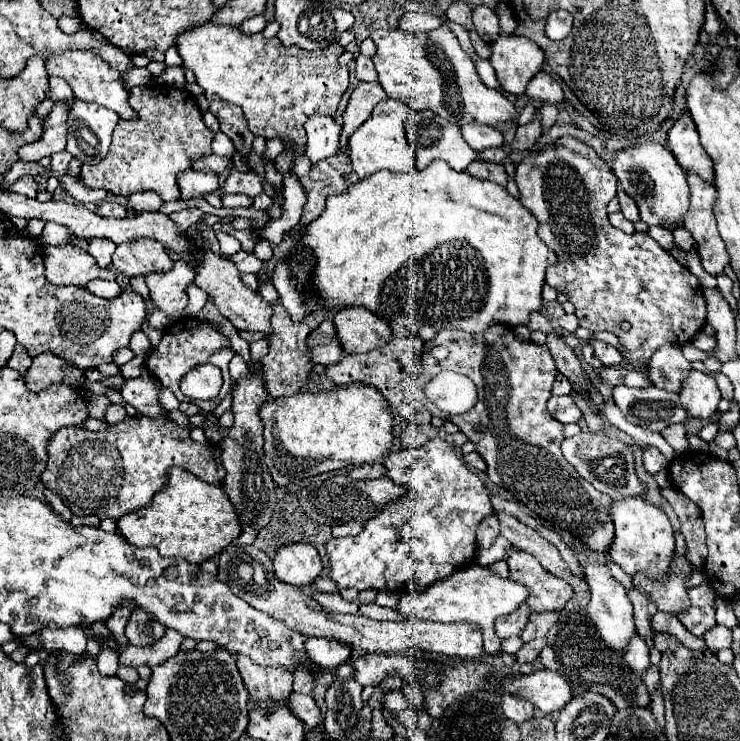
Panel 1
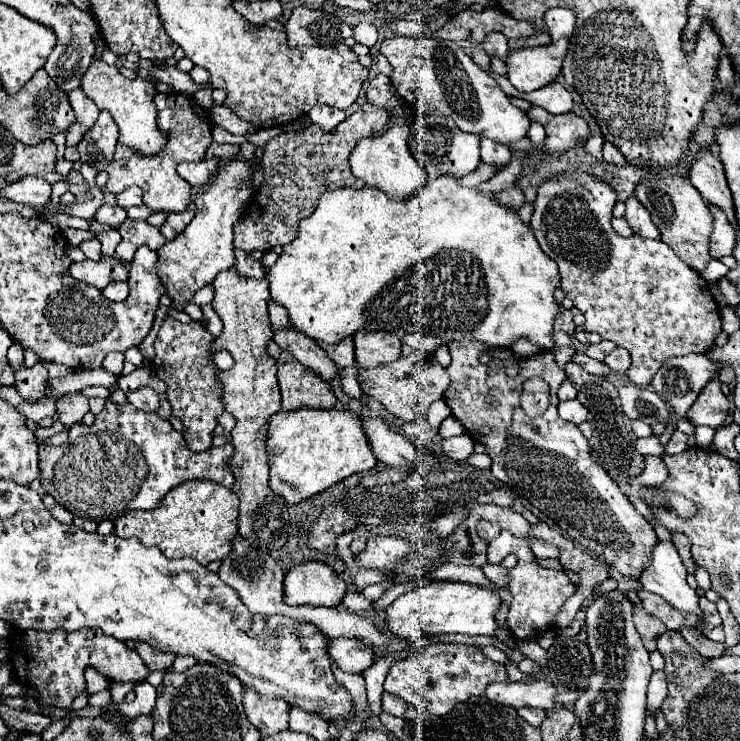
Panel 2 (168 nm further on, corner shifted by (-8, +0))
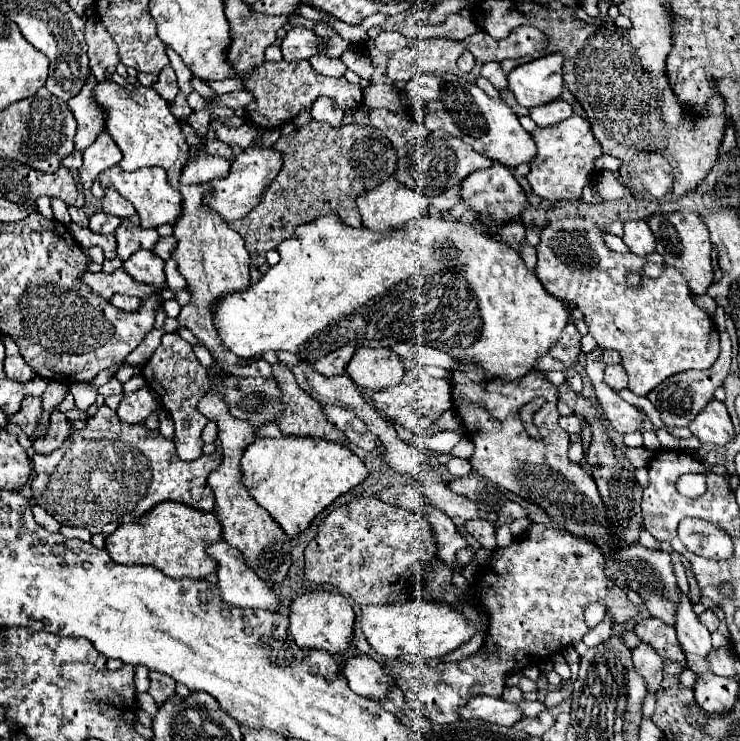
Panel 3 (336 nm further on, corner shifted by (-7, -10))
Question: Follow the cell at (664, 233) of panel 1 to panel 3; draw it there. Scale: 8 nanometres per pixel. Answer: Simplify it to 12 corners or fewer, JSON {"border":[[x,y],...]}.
{"border":[[646,220],[624,222],[622,240],[638,256],[656,248]]}

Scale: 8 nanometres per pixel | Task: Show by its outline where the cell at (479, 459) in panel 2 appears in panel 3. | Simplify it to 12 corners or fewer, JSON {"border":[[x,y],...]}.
{"border":[[452,458],[446,464],[452,476],[472,474],[470,462]]}

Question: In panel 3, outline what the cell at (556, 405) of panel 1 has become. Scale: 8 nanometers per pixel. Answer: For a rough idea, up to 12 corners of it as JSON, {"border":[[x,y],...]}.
{"border":[[576,414],[562,416],[560,426],[568,434],[580,434],[582,422]]}

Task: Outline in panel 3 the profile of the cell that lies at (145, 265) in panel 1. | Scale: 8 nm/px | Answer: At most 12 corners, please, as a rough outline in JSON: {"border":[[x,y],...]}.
{"border":[[138,216],[124,218],[116,230],[118,258],[154,250],[158,232],[140,226]]}

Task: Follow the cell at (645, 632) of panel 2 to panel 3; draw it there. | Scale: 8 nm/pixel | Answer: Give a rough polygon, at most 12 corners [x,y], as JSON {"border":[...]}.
{"border":[[646,642],[632,650],[634,668],[646,678],[648,692],[662,682],[658,652]]}

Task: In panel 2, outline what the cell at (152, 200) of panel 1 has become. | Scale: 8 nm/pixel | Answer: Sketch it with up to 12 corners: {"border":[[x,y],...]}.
{"border":[[131,186],[117,194],[117,204],[141,206],[141,190]]}

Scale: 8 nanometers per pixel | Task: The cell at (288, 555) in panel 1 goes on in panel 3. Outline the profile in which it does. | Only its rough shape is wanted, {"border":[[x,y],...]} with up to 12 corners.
{"border":[[300,590],[290,636],[302,648],[342,652],[352,642],[346,596]]}

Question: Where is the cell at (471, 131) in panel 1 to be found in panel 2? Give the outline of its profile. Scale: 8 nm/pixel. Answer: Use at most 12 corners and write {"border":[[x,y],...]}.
{"border":[[481,138],[481,162],[505,168],[509,146]]}

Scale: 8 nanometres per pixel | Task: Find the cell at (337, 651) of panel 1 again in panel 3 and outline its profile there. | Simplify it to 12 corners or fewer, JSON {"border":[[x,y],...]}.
{"border":[[350,656],[342,668],[350,688],[384,698],[390,678],[370,656]]}

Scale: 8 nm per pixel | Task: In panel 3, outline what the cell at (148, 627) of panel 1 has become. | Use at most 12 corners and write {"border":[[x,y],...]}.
{"border":[[150,672],[150,696],[158,706],[174,694],[176,682]]}

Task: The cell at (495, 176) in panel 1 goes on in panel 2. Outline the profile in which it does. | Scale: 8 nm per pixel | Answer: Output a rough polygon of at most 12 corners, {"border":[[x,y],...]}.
{"border":[[519,188],[497,194],[497,202],[519,212],[525,196]]}

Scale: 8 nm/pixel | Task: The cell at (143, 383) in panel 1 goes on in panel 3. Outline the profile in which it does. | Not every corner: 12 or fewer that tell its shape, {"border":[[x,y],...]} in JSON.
{"border":[[144,386],[124,394],[116,412],[124,422],[144,422],[158,394]]}

